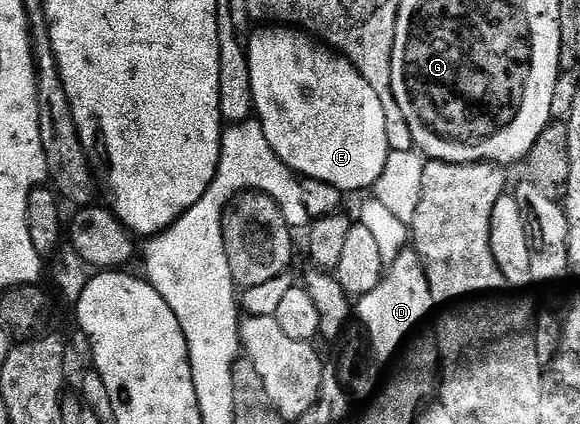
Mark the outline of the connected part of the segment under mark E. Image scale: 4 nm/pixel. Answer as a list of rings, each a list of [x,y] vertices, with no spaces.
[[[263,25],[252,30],[246,48],[253,81],[254,114],[265,129],[269,145],[273,145],[273,153],[303,179],[325,181],[344,193],[374,188],[392,150],[381,101],[359,70],[338,51],[290,25]]]

